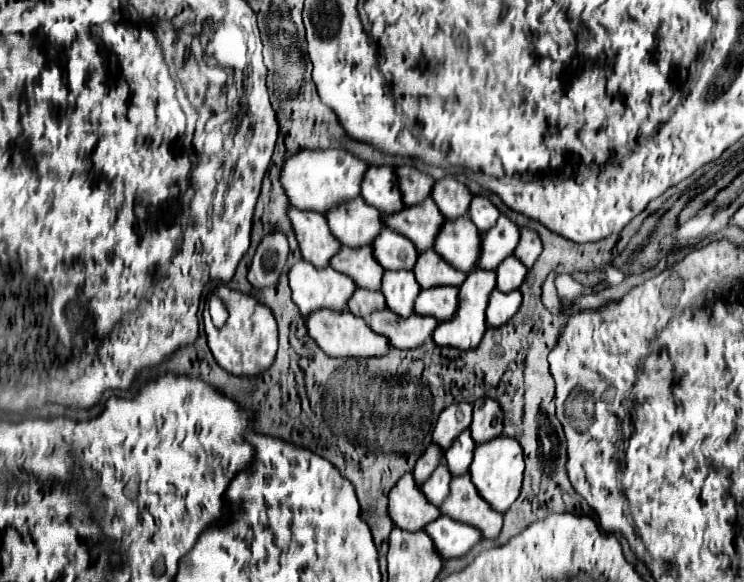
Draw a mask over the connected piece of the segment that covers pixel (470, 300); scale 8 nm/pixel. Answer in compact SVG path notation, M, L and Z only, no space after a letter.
M474 269L472 273L468 273L466 281L460 285L460 309L456 313L456 317L452 317L452 321L444 321L438 323L436 333L432 333L432 339L438 347L454 347L454 349L476 349L480 339L486 333L486 305L488 305L488 297L492 293L492 289L496 287L496 273L494 271L486 271L486 269Z

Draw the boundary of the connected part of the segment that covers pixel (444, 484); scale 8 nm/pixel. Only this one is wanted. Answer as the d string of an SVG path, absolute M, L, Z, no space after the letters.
M442 459L440 461L440 465L436 467L436 471L430 475L430 479L420 487L422 489L422 493L426 493L426 497L428 497L428 501L432 501L432 505L436 505L436 507L440 507L442 505L442 501L448 497L448 493L450 493L450 479L452 479L452 475L450 475L450 471L448 471L448 465L446 465L446 461Z

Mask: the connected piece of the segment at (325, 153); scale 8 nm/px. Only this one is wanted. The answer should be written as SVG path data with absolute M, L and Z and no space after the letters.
M300 149L290 155L280 169L280 183L296 209L326 213L332 205L360 195L360 181L368 165L344 149Z

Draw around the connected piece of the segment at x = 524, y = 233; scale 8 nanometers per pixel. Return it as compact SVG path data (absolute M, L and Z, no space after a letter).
M522 227L520 229L520 245L516 247L514 257L520 259L520 261L524 261L524 265L530 269L534 265L534 261L538 259L540 253L542 253L542 243L540 243L538 233L532 231L532 229Z

